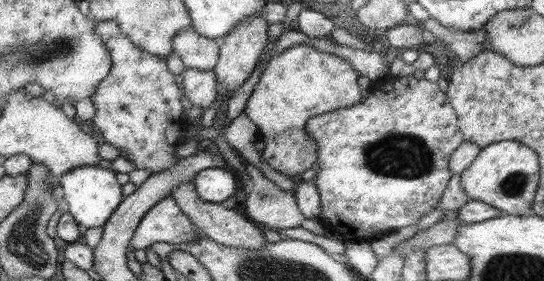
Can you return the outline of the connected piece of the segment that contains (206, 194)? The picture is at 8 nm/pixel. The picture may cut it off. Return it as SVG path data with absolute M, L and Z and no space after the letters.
M207 168L197 173L192 182L197 195L206 202L219 204L240 190L239 179L231 169Z

